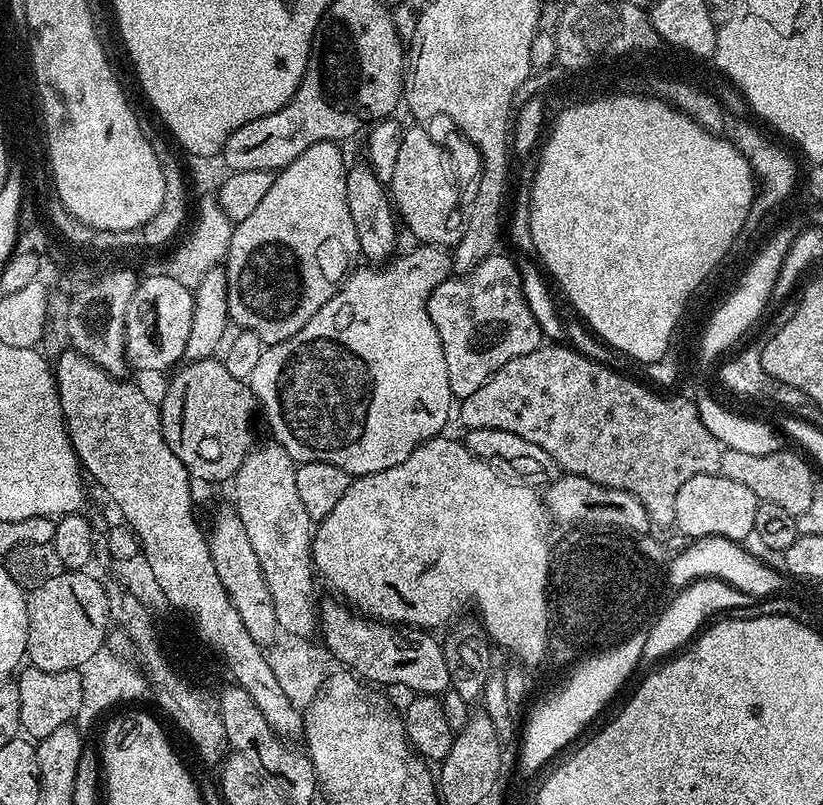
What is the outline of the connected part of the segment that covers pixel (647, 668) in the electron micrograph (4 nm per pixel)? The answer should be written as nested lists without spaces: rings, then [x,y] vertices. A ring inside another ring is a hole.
[[[694,580],[692,584],[686,585],[672,597],[674,598],[665,606],[664,613],[661,616],[659,613],[654,623],[647,629],[644,636],[644,649],[640,661],[636,664],[637,674],[655,674],[662,671],[662,666],[666,664],[669,657],[679,653],[713,618],[727,614],[729,617],[741,620],[750,614],[748,608],[750,597],[722,580]]]

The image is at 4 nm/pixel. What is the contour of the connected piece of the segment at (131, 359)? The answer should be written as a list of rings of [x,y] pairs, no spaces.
[[[167,274],[148,276],[139,281],[126,310],[124,323],[124,346],[129,365],[140,372],[164,372],[175,369],[184,360],[186,342],[190,339],[190,322],[194,322],[193,289],[182,286],[182,282]]]

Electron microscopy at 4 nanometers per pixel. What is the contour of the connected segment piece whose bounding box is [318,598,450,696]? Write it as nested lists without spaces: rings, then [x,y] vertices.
[[[331,599],[319,605],[318,632],[321,637],[324,635],[324,648],[341,665],[376,686],[401,684],[409,688],[409,693],[426,696],[449,691],[450,674],[444,657],[444,646],[439,639],[436,641],[432,637],[435,635],[431,631],[365,618],[353,611],[347,603]]]

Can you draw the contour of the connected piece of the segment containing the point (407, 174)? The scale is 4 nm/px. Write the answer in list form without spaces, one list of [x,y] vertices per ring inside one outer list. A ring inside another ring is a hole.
[[[410,127],[403,133],[398,151],[398,162],[390,181],[390,199],[399,219],[417,236],[421,245],[455,246],[461,229],[452,225],[460,192],[456,189],[456,176],[444,148],[424,128]]]

